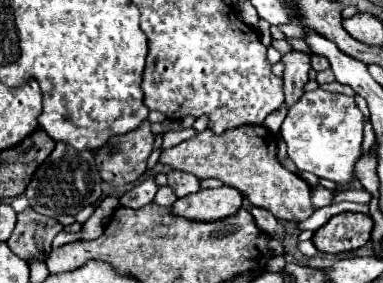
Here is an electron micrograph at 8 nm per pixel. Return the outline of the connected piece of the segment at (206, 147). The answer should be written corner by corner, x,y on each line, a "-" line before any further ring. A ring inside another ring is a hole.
240,126
240,130
228,130
228,134
220,136
210,134
210,130
204,130
202,134
170,150
164,150
160,154
160,162
168,164
174,170
188,172
200,180
216,178
222,184
240,190
252,206
270,210
278,220
306,220
316,210
310,202
312,188
300,176
292,174
297,173
298,169
290,158
286,157
282,164
278,162
276,142
276,136
264,126

